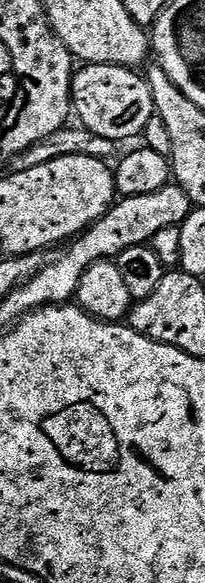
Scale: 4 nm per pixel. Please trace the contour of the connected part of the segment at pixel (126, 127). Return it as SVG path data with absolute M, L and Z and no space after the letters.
M84 64L80 69L71 79L71 108L74 116L79 116L78 124L116 143L142 135L146 123L155 115L153 91L146 76L138 77L134 68L125 65Z

